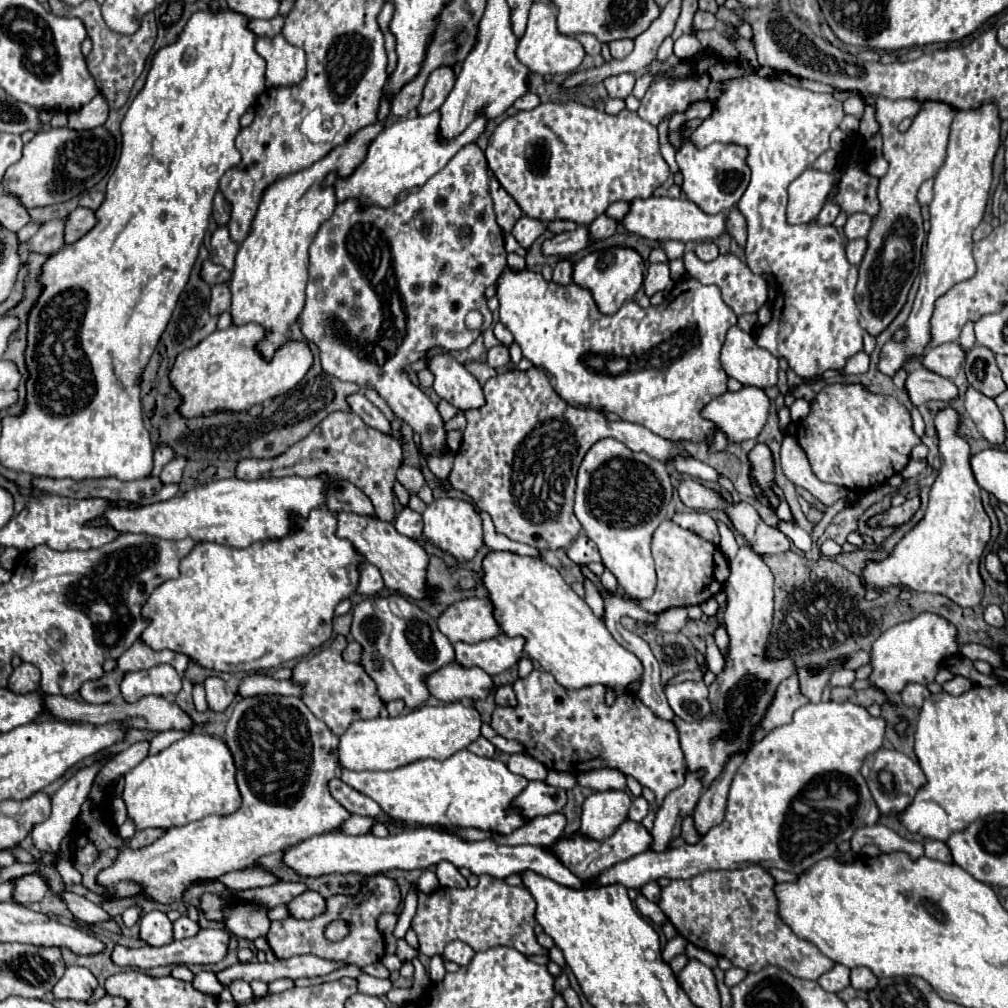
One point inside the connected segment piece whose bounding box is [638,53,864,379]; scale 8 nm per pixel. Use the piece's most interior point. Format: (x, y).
(814, 326)

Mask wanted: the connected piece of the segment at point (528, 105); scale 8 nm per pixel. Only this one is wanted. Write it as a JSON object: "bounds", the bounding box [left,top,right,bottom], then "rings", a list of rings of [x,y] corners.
{"bounds":[514,93,540,109],"rings":[[[526,93],[524,97],[520,97],[520,99],[514,101],[514,107],[516,109],[534,109],[538,103],[540,103],[540,99],[534,93]]]}

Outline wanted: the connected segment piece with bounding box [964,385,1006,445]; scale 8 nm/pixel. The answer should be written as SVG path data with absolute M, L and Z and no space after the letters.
M970 385L966 389L966 395L964 395L964 407L966 407L966 413L972 417L972 421L976 423L976 427L984 439L988 439L994 445L1004 443L1006 427L1004 427L1002 413L996 407L994 399L986 397L984 393L976 391Z

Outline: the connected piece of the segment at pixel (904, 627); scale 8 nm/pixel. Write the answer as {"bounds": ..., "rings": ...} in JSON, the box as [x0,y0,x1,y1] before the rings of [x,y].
{"bounds":[868,613,956,693],"rings":[[[922,613],[912,621],[900,623],[888,631],[884,631],[872,645],[870,665],[872,673],[868,681],[882,689],[884,693],[900,693],[910,683],[928,685],[934,681],[934,675],[942,667],[942,659],[956,655],[956,629],[946,619],[934,613]]]}

